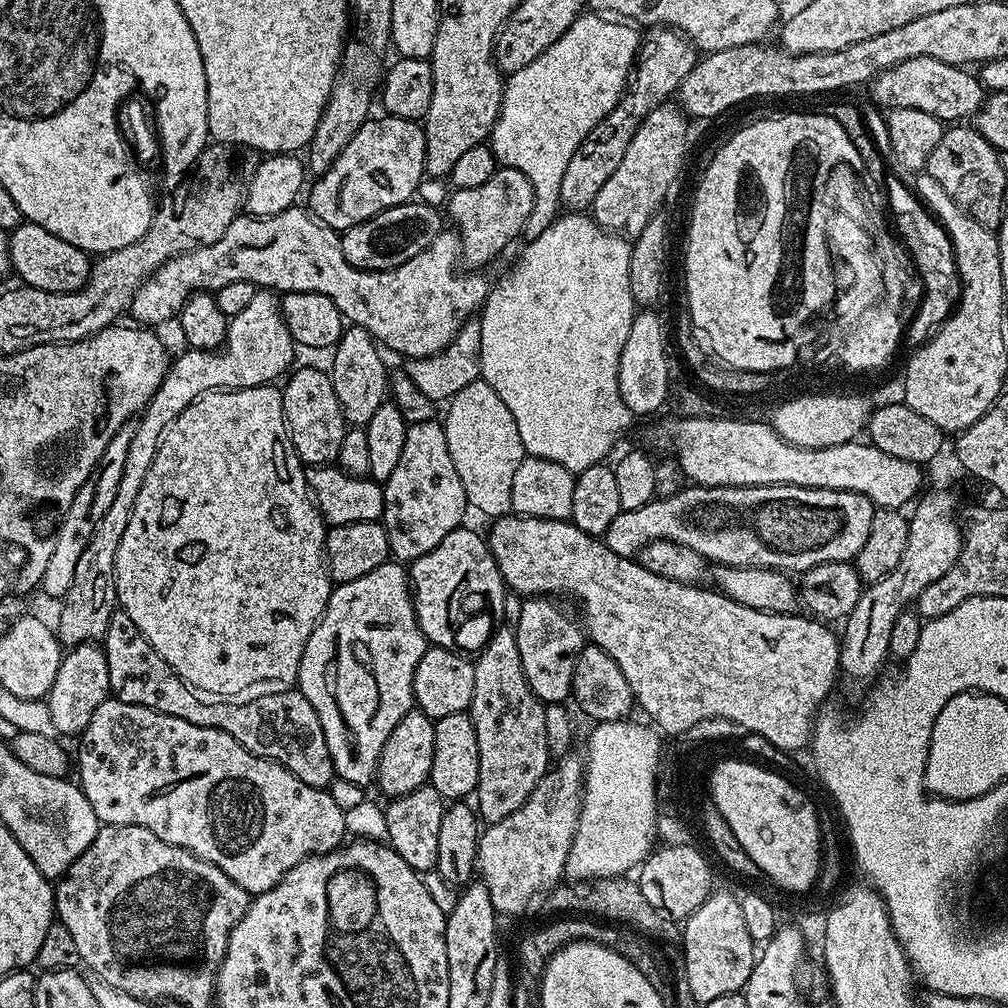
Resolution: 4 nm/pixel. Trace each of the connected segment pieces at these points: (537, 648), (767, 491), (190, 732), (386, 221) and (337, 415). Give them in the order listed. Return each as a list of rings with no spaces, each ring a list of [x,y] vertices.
[[[529,597],[523,601],[520,620],[513,632],[517,639],[518,654],[522,657],[522,674],[526,674],[526,682],[530,690],[544,704],[564,704],[571,697],[574,682],[574,666],[586,643],[583,627],[557,604],[547,597]]]
[[[759,484],[753,488],[706,488],[703,486],[685,486],[682,491],[673,496],[653,498],[648,504],[639,506],[638,509],[620,511],[610,522],[610,526],[603,534],[604,544],[614,550],[619,556],[635,557],[646,546],[655,540],[669,540],[690,546],[690,550],[698,550],[704,559],[713,565],[728,565],[730,567],[754,567],[779,569],[787,574],[799,574],[805,572],[810,566],[818,566],[818,562],[834,562],[835,560],[855,561],[858,550],[862,550],[866,542],[866,534],[870,534],[870,522],[874,518],[877,507],[870,498],[866,498],[857,492],[839,492],[829,488],[799,488],[793,484]]]
[[[109,698],[94,710],[94,718],[86,726],[86,730],[78,737],[80,743],[80,777],[78,783],[80,789],[86,794],[90,806],[94,806],[94,814],[100,819],[101,825],[106,824],[133,824],[134,826],[146,826],[150,834],[158,834],[162,842],[170,842],[170,846],[178,846],[222,870],[226,878],[238,882],[242,890],[246,890],[249,897],[260,896],[266,890],[270,890],[280,881],[298,862],[302,862],[308,856],[318,856],[322,852],[332,852],[341,847],[346,840],[344,828],[344,812],[334,802],[331,791],[314,786],[306,786],[290,770],[286,770],[273,760],[267,760],[256,756],[250,750],[246,750],[230,734],[226,734],[217,728],[206,726],[194,726],[194,722],[186,722],[182,718],[174,718],[170,714],[162,714],[150,710],[146,706],[134,706],[115,698]]]
[[[419,202],[399,204],[390,210],[382,210],[377,216],[371,216],[360,224],[343,229],[340,238],[342,254],[346,258],[346,262],[350,262],[350,266],[362,268],[366,272],[385,272],[394,266],[402,266],[402,262],[410,262],[410,258],[414,258],[414,254],[426,250],[426,246],[430,246],[434,242],[434,238],[438,238],[445,228],[446,220],[440,208]]]
[[[298,368],[287,377],[288,385],[283,385],[282,388],[284,422],[288,425],[288,437],[292,439],[301,464],[328,466],[338,458],[338,449],[342,447],[342,438],[346,431],[346,421],[338,406],[338,394],[334,394],[332,378],[327,371]]]

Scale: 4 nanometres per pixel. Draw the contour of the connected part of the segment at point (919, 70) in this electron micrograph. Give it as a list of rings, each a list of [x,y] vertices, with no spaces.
[[[923,56],[910,58],[906,62],[896,64],[880,72],[871,81],[872,96],[878,103],[889,108],[913,108],[926,110],[926,114],[934,114],[934,118],[945,122],[964,122],[975,117],[986,99],[986,89],[975,75],[972,76],[967,67],[947,64],[938,58]]]

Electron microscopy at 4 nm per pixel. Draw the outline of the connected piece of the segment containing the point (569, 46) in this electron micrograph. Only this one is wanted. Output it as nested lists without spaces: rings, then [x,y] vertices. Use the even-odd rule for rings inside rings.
[[[581,14],[554,46],[538,54],[530,66],[522,66],[522,70],[507,77],[500,113],[492,127],[490,147],[503,167],[522,170],[522,174],[530,178],[530,186],[534,186],[534,207],[530,210],[530,218],[526,218],[522,233],[525,241],[537,240],[542,230],[557,220],[562,174],[566,174],[574,150],[578,150],[586,134],[590,134],[590,130],[594,130],[594,126],[598,126],[598,122],[602,122],[602,118],[606,118],[624,97],[624,89],[630,83],[630,73],[642,47],[641,33],[639,36],[635,31],[639,32],[631,23],[604,14]]]

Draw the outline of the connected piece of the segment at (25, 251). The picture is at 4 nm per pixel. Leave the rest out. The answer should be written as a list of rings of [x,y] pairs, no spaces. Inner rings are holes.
[[[21,222],[11,229],[8,237],[8,253],[12,263],[12,272],[21,285],[46,290],[47,292],[77,292],[88,281],[92,273],[89,253],[78,246],[50,234],[37,224]]]

